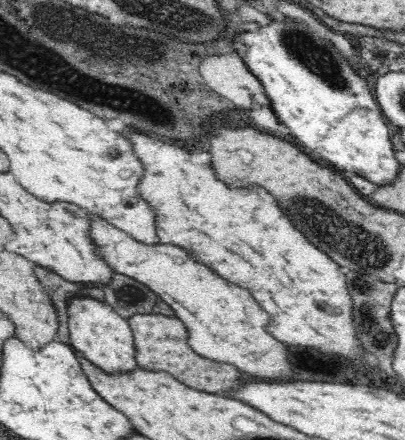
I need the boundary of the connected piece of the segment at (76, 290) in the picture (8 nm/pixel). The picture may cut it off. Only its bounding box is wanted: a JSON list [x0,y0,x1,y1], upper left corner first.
[34,264,105,343]

